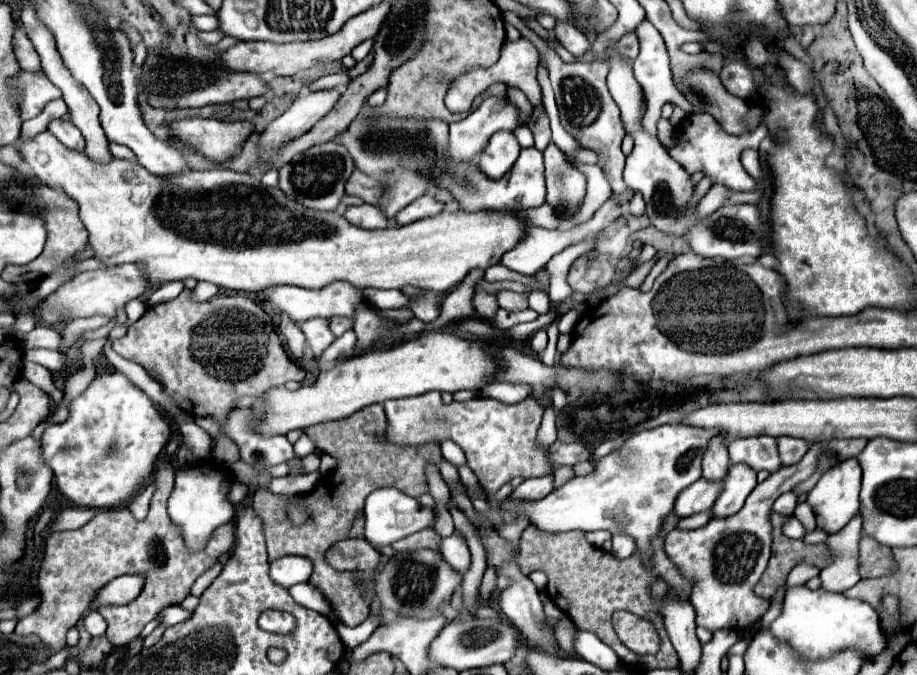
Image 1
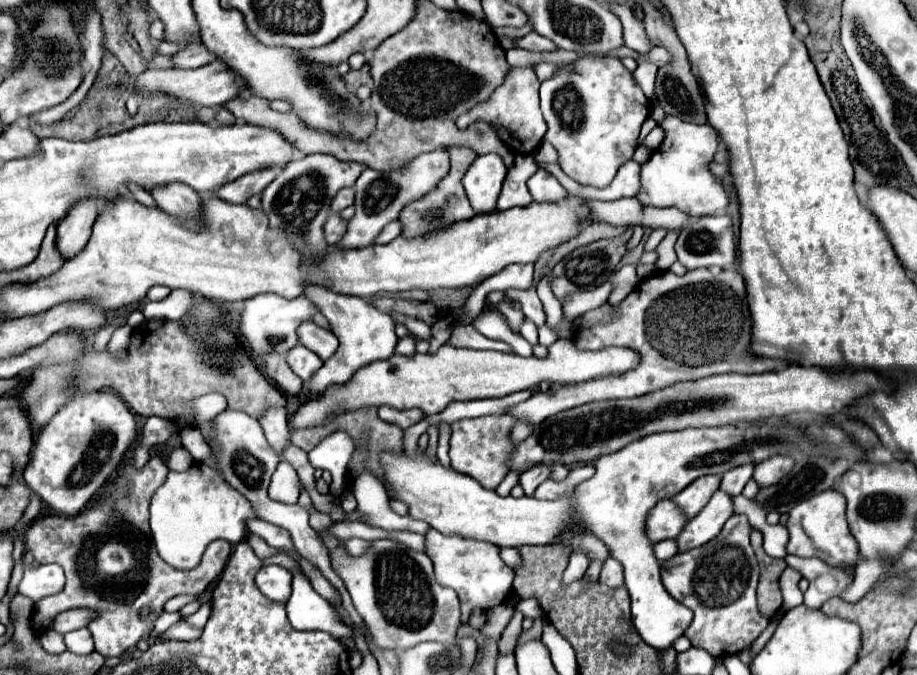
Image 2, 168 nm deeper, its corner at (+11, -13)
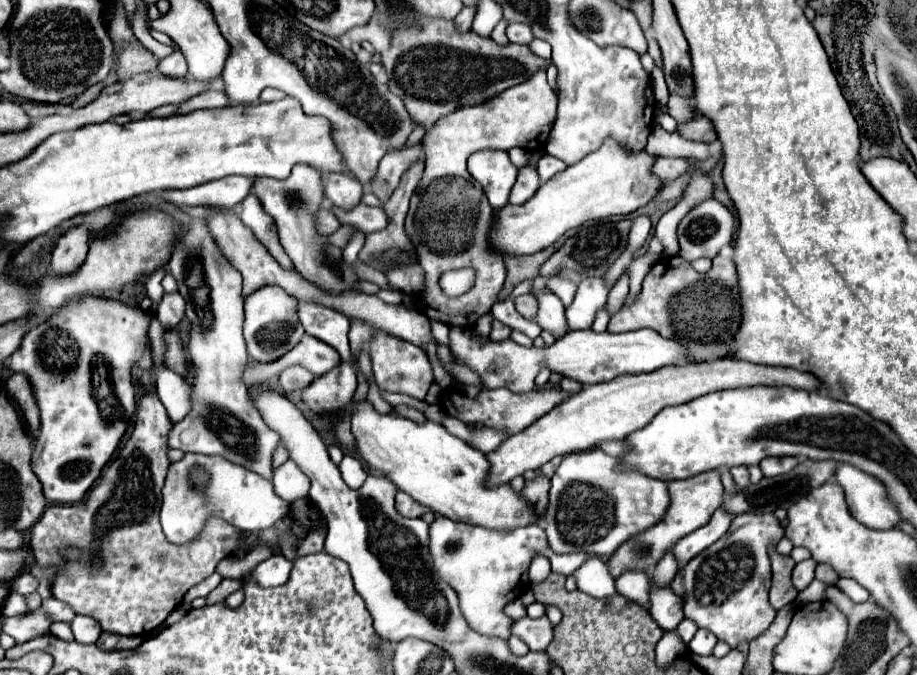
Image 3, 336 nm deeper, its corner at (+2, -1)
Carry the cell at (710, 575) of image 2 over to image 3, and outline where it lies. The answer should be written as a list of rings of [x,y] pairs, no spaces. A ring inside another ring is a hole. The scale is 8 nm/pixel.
[[[746,512],[738,514],[732,520],[728,534],[724,534],[718,542],[702,550],[694,556],[682,570],[678,570],[676,578],[672,580],[670,588],[684,598],[684,614],[686,618],[694,620],[698,628],[710,630],[718,640],[724,640],[732,648],[740,640],[754,640],[758,638],[776,618],[776,610],[768,602],[770,590],[770,558],[768,558],[768,544],[778,542],[784,536],[784,530],[773,513],[756,514]]]

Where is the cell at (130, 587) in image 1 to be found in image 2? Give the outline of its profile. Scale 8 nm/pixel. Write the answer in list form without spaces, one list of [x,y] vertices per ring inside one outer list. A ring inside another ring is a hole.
[[[67,610],[67,612],[61,612],[53,618],[51,630],[59,632],[59,634],[67,634],[71,630],[87,626],[91,622],[91,618],[93,618],[91,610]]]

